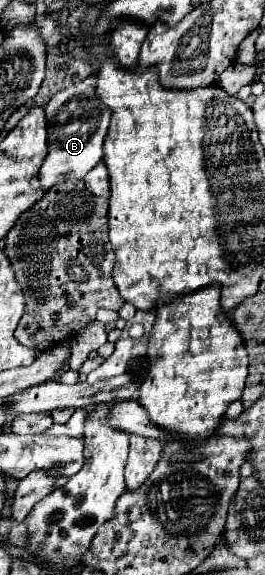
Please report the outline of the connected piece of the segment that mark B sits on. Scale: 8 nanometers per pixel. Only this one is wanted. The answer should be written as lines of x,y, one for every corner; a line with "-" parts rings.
92,77
58,91
44,107
48,125
48,157
40,169
38,181
46,189
62,179
82,179
100,159
104,137
110,127
110,109
96,97

